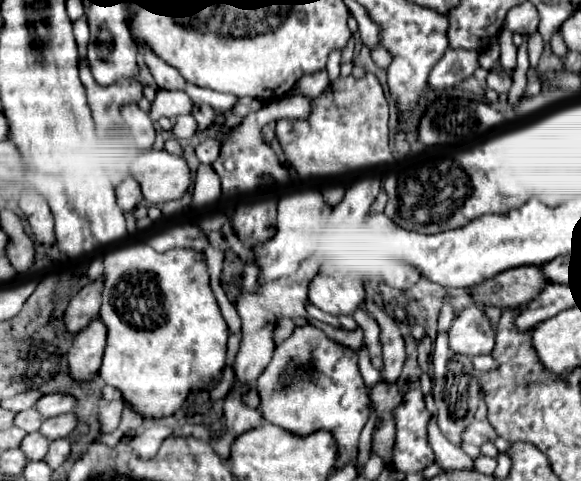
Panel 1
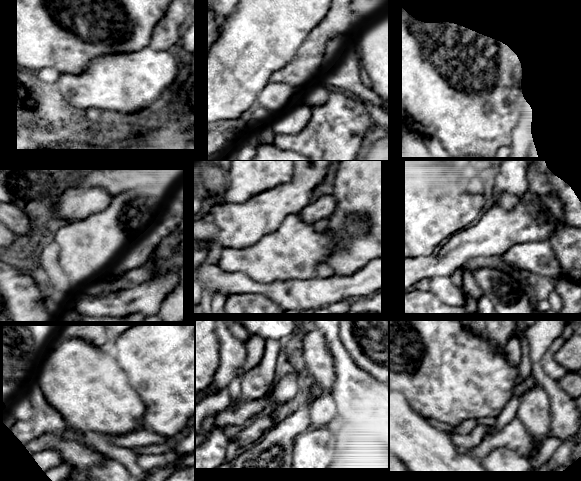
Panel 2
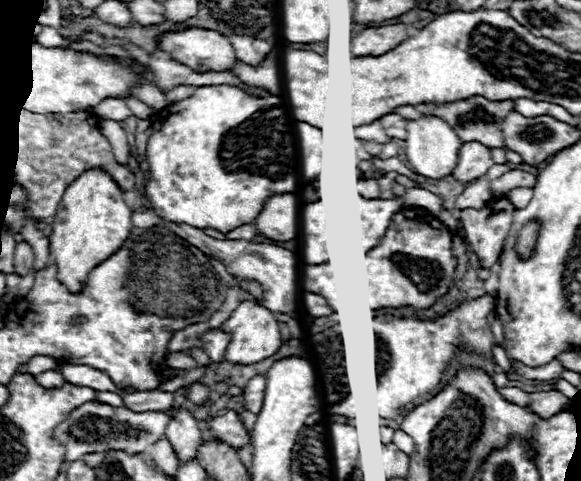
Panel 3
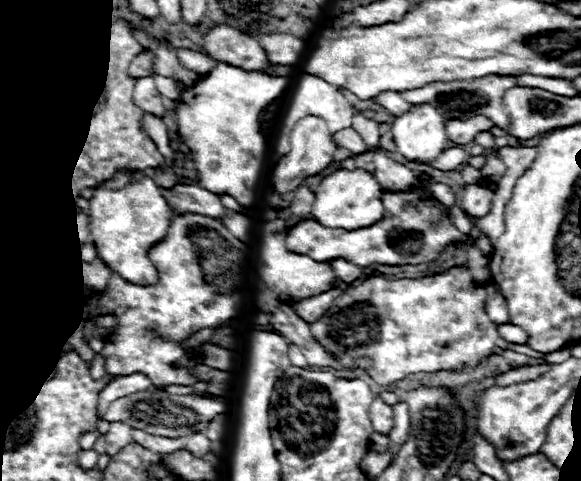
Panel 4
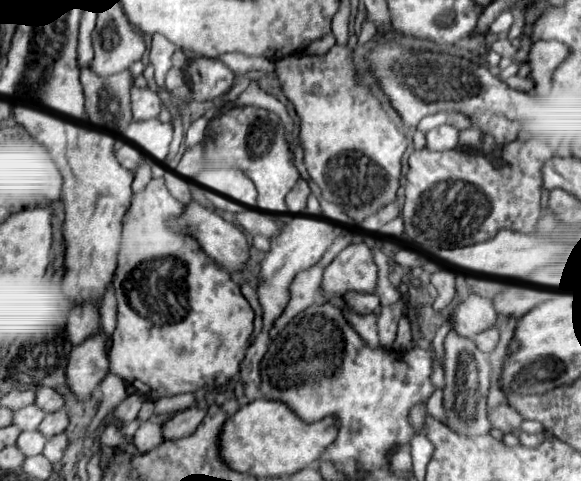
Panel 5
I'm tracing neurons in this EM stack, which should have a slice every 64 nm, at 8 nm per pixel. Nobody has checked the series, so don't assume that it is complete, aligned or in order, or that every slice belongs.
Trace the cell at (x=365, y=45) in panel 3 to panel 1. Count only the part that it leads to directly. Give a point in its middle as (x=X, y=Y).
(x=41, y=222)

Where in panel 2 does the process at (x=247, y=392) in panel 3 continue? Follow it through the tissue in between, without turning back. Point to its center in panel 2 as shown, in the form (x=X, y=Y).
(x=318, y=363)

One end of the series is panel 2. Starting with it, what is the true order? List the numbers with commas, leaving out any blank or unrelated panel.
2, 1, 4, 5, 3

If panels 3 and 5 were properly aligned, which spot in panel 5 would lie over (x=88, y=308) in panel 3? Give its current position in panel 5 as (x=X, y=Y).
(x=341, y=422)

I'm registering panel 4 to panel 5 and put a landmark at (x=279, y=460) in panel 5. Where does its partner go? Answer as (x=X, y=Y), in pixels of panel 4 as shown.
(x=106, y=215)

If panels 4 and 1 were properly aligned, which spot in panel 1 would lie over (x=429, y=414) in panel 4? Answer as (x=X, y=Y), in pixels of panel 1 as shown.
(x=429, y=127)

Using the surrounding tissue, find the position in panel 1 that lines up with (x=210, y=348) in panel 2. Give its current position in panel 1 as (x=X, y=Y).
(x=339, y=351)

